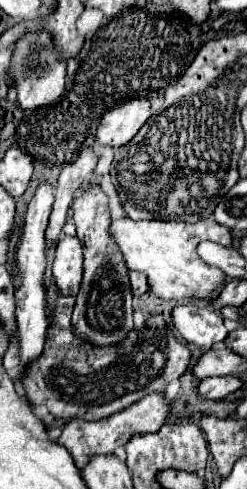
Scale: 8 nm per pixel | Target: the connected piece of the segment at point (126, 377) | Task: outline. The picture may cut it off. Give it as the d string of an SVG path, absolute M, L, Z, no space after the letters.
M47 275L43 279L43 287L53 317L47 331L43 355L35 359L35 363L31 363L31 375L27 367L27 371L23 373L23 385L27 381L27 395L31 403L45 405L53 417L79 417L85 421L109 417L149 393L163 393L173 377L179 379L189 367L191 351L173 335L161 315L147 317L145 327L131 329L121 343L97 347L73 335L71 311L75 305L75 297L59 295L57 285Z

